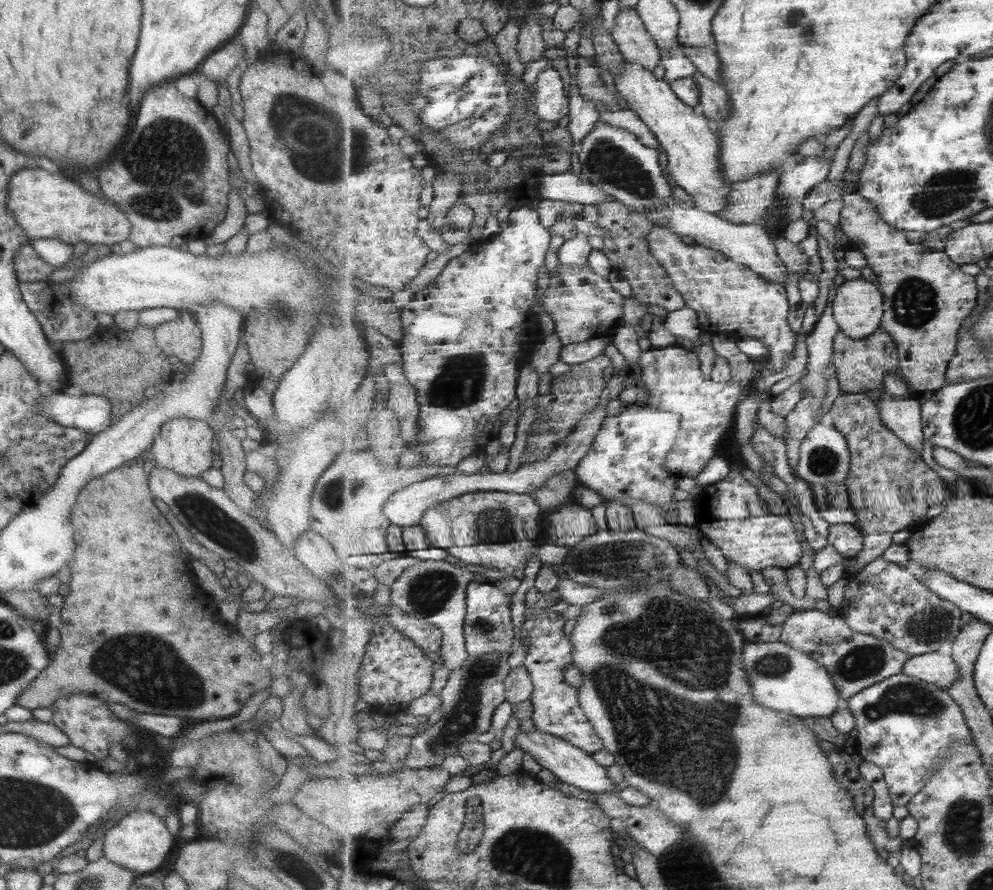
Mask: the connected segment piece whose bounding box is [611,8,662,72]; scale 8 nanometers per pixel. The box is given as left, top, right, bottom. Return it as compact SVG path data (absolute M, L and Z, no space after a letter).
M636 8L624 9L623 11L619 10L619 13L615 18L615 25L611 32L626 61L631 62L631 64L641 64L643 68L647 68L647 70L651 70L651 72L653 72L661 63L662 51L656 40L647 30L647 27L644 24L642 17L639 16Z

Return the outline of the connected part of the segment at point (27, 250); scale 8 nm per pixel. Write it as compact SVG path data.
M29 243L23 244L21 248L19 248L15 255L13 255L13 269L15 272L15 277L18 282L46 282L46 278L48 274L51 274L55 269L51 269L47 267L41 258L39 258L39 254L33 251L33 248Z

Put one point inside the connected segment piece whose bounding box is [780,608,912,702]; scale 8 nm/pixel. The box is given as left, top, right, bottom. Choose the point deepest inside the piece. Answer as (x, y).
(855, 661)

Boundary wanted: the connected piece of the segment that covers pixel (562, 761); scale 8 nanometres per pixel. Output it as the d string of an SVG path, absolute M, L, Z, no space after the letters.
M535 729L533 732L517 732L514 736L514 747L521 749L523 753L531 755L542 768L549 770L558 781L567 785L588 790L591 793L615 793L617 782L609 778L608 767L599 764L594 757L577 746L571 745L563 737L557 737L551 733L541 732Z

